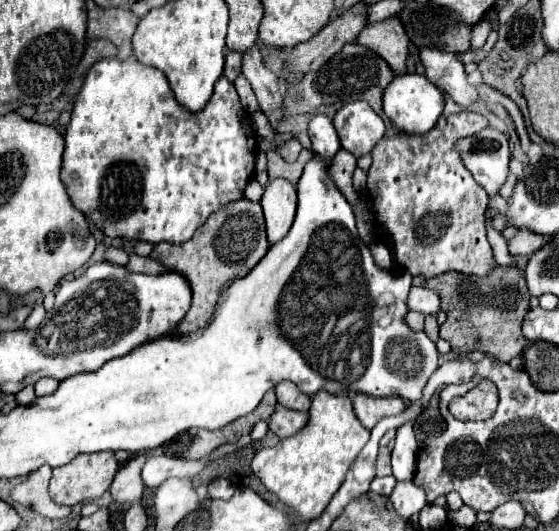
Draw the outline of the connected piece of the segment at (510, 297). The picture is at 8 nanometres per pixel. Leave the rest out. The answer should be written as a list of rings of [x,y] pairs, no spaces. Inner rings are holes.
[[[496,266],[488,276],[466,276],[458,272],[444,272],[430,280],[416,276],[414,284],[422,284],[432,288],[442,298],[442,312],[448,314],[446,324],[440,326],[440,336],[452,344],[454,354],[468,354],[472,350],[488,352],[496,356],[500,362],[510,362],[516,354],[520,354],[526,346],[522,336],[522,320],[528,312],[530,294],[526,290],[524,274],[510,266]],[[488,342],[488,344],[476,344]]]

